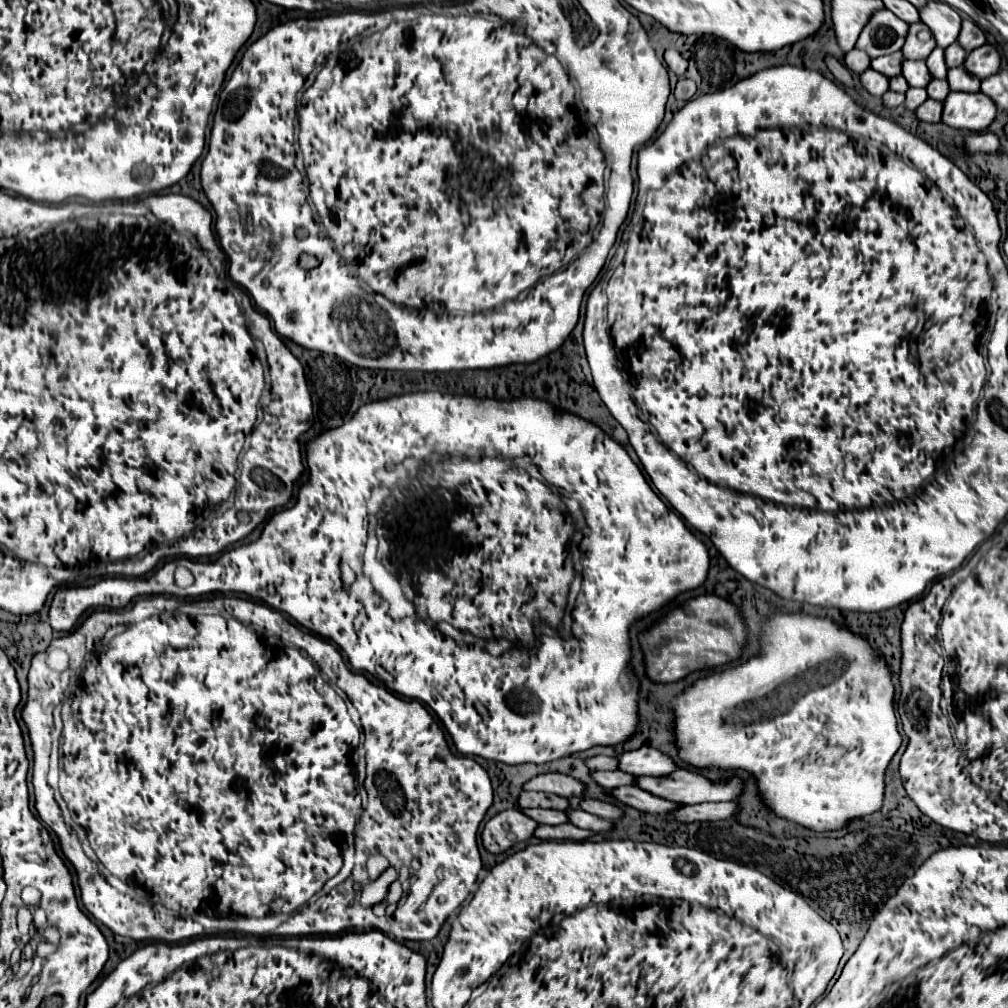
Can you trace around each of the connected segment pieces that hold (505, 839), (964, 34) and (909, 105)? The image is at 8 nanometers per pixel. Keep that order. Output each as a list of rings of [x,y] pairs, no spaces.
[[[518,809],[496,813],[482,829],[482,845],[488,853],[504,853],[514,843],[530,839],[536,825],[536,821],[532,821]]]
[[[962,13],[960,17],[962,17],[962,29],[960,29],[960,37],[956,39],[956,43],[960,43],[966,51],[972,51],[972,49],[984,45],[986,43],[984,31],[968,15]]]
[[[910,87],[910,89],[906,91],[904,107],[906,107],[906,109],[910,109],[910,111],[914,111],[914,109],[918,109],[918,105],[920,105],[920,103],[924,103],[926,99],[928,99],[926,89],[914,89],[914,87]]]

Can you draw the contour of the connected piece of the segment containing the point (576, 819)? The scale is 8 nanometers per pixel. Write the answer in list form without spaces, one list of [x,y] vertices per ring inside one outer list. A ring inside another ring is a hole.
[[[566,809],[568,811],[568,823],[580,827],[580,829],[588,829],[588,831],[608,831],[612,827],[610,821],[604,821],[596,815],[590,815],[586,811],[580,809]]]

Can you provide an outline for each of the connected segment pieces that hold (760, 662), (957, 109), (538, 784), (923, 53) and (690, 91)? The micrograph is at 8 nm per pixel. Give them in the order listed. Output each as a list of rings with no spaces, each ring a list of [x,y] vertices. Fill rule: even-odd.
[[[804,611],[798,613],[772,613],[764,619],[762,637],[760,637],[760,653],[746,663],[724,667],[720,673],[712,673],[708,677],[696,679],[690,687],[678,693],[672,701],[674,711],[674,743],[678,755],[684,763],[692,765],[694,769],[724,769],[724,771],[746,771],[750,773],[756,783],[760,797],[766,801],[766,807],[796,825],[802,825],[812,831],[838,831],[846,827],[854,819],[862,819],[880,811],[884,803],[884,771],[902,745],[902,737],[898,733],[898,723],[894,715],[894,683],[890,669],[884,659],[880,659],[878,649],[870,645],[864,635],[852,633],[848,627],[832,621],[830,617],[818,617]]]
[[[948,93],[942,109],[942,123],[954,129],[984,131],[996,117],[996,105],[984,93]]]
[[[544,773],[536,775],[522,785],[524,791],[544,791],[560,797],[580,797],[584,793],[584,785],[562,773]]]
[[[918,21],[908,27],[908,37],[904,41],[902,55],[904,59],[926,59],[934,47],[936,47],[936,41],[930,29]]]
[[[680,77],[678,83],[676,83],[676,89],[674,89],[674,97],[682,99],[682,101],[688,101],[688,99],[694,97],[694,93],[696,93],[696,83],[692,79]]]

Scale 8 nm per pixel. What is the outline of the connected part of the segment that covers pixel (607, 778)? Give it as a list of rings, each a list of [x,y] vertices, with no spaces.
[[[590,771],[590,777],[604,789],[614,789],[620,785],[634,785],[634,775],[622,771]]]

